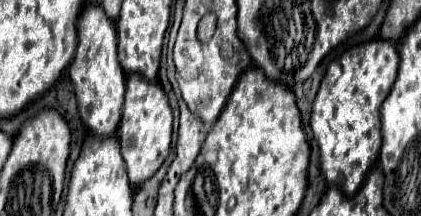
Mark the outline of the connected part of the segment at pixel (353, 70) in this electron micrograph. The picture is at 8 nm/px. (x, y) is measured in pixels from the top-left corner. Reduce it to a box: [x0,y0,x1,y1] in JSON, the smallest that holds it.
[311,39,399,195]

